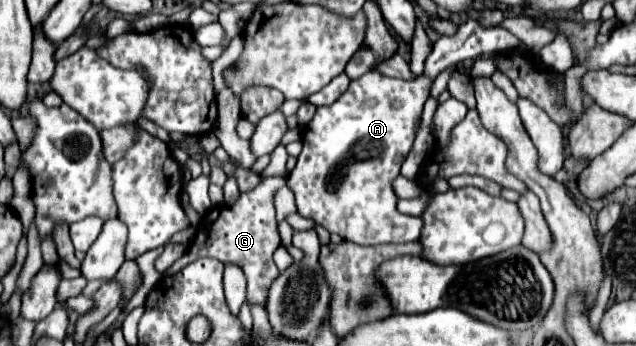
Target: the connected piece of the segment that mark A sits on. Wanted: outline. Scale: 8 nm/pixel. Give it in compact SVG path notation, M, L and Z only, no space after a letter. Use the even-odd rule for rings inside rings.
M474 18L460 24L454 36L440 36L434 42L434 50L426 60L424 74L416 76L412 80L396 80L382 76L380 72L368 72L358 80L352 80L348 90L332 104L332 106L320 106L316 110L316 116L306 126L302 142L304 148L298 156L296 168L288 176L288 188L296 196L298 214L306 218L314 218L320 226L324 226L328 232L342 236L348 242L368 246L368 244L406 244L416 242L418 234L422 230L422 218L418 216L406 216L396 210L396 194L392 188L394 178L400 174L400 166L406 160L414 138L416 128L422 116L424 102L430 96L430 86L436 80L436 76L450 64L458 64L460 60L478 56L478 54L494 54L494 52L518 52L524 50L524 42L518 40L514 34L502 28L482 28Z

